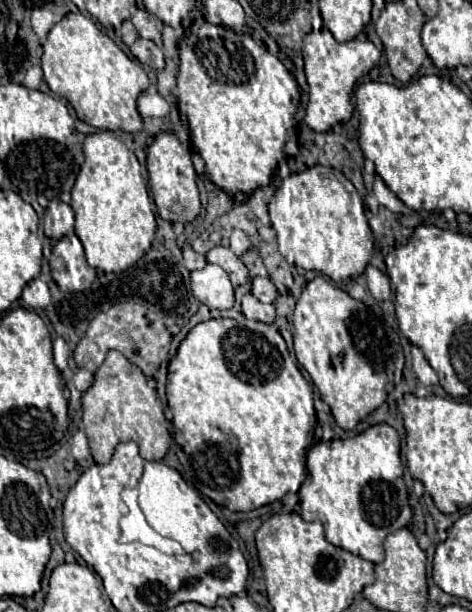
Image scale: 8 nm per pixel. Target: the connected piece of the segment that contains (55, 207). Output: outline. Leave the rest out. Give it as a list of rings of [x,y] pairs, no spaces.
[[[58,198],[50,200],[44,218],[44,233],[51,240],[59,240],[74,231],[74,212],[69,204]]]

